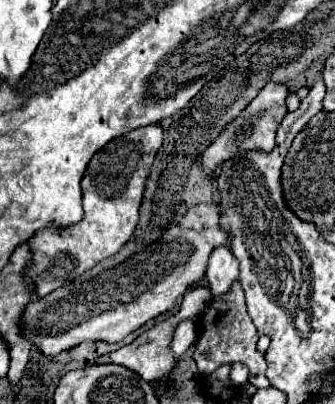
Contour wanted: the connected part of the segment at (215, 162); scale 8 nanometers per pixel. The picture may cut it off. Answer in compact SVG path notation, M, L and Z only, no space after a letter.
M268 82L260 94L244 108L244 112L240 112L236 116L236 120L232 120L222 132L220 136L216 136L216 140L204 150L204 154L200 156L200 166L202 172L208 178L216 176L216 170L220 164L224 164L226 160L236 158L242 152L250 152L250 150L262 150L262 152L272 152L274 148L274 138L276 138L276 130L278 124L284 120L288 108L286 108L286 98L288 98L288 88L284 84L278 82Z

